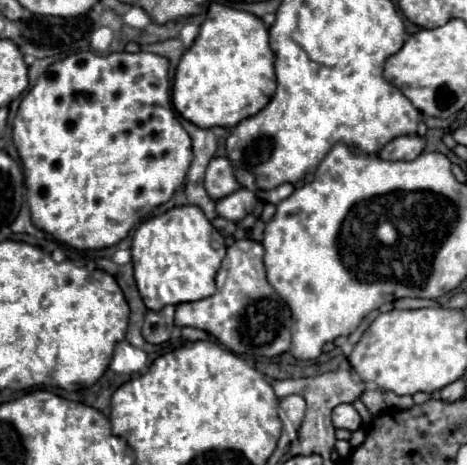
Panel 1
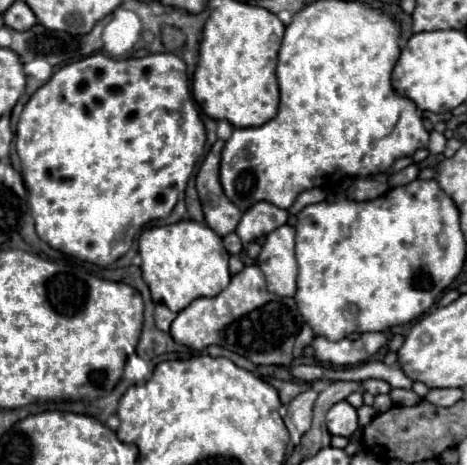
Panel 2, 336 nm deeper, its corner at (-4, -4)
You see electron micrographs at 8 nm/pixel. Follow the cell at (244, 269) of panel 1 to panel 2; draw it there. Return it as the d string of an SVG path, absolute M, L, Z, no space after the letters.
M246 265L240 273L232 275L230 285L218 293L218 297L200 297L182 309L172 321L170 335L180 345L196 351L208 345L224 345L250 359L254 365L290 365L292 347L302 323L294 299L270 293L260 267Z

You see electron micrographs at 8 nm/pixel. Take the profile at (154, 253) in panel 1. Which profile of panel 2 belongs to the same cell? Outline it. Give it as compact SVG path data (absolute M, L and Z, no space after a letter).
M182 219L174 225L144 229L138 239L142 257L142 277L150 287L154 303L164 303L170 311L182 311L198 297L214 297L230 283L228 251L218 233L206 223Z

